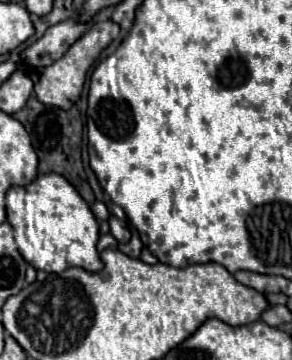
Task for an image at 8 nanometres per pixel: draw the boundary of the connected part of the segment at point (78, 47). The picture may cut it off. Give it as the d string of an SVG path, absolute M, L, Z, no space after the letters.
M99 20L59 60L55 60L51 66L29 70L27 74L35 82L35 94L37 94L39 102L49 104L49 106L57 106L57 108L63 108L63 110L69 110L73 106L73 102L81 96L87 70L97 60L97 56L101 54L101 50L105 46L109 46L111 40L117 34L119 34L119 26L115 26L115 22L111 22L111 20Z

